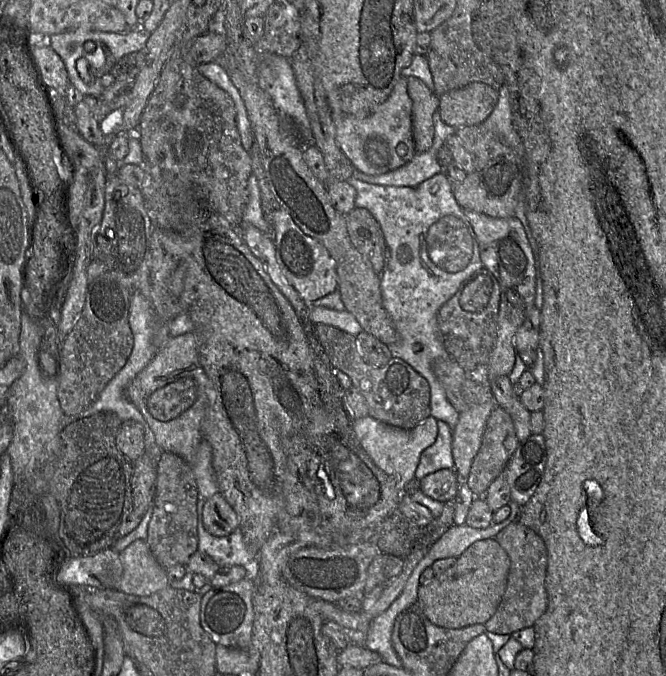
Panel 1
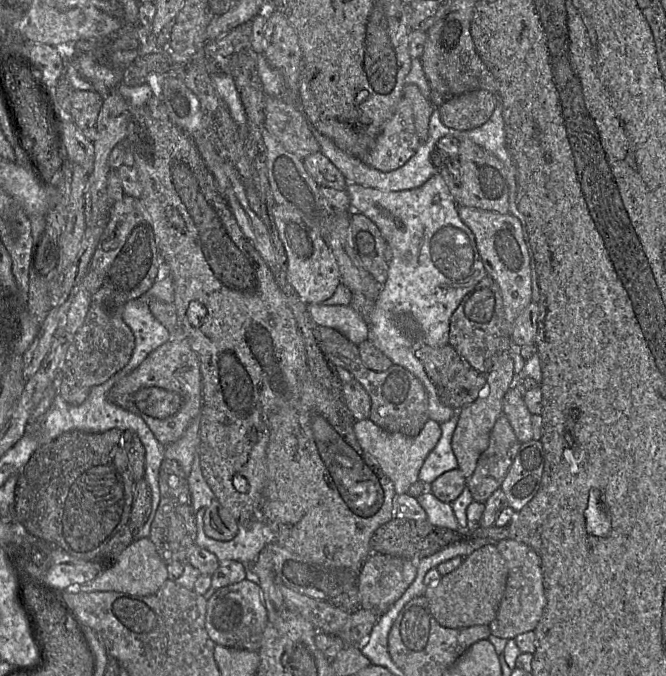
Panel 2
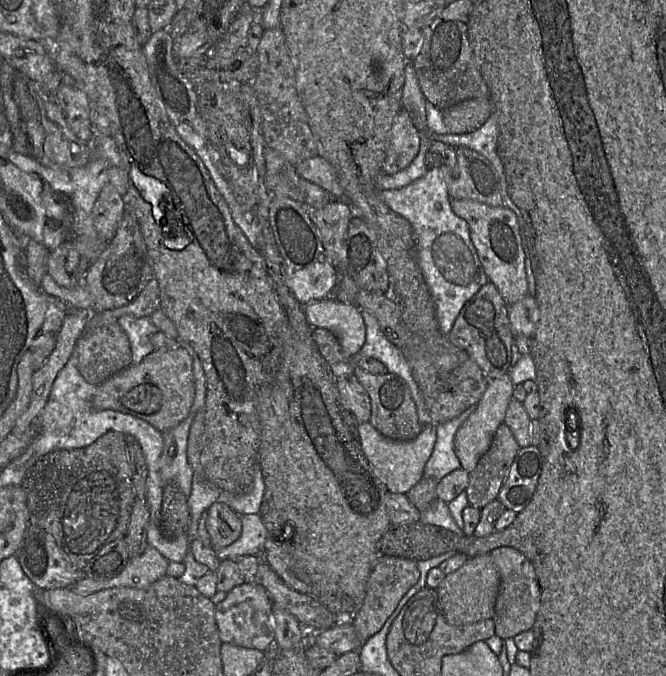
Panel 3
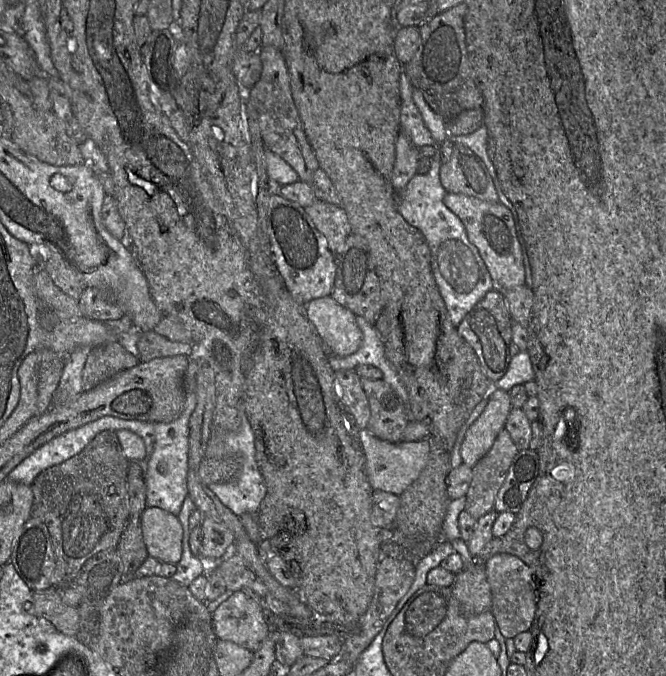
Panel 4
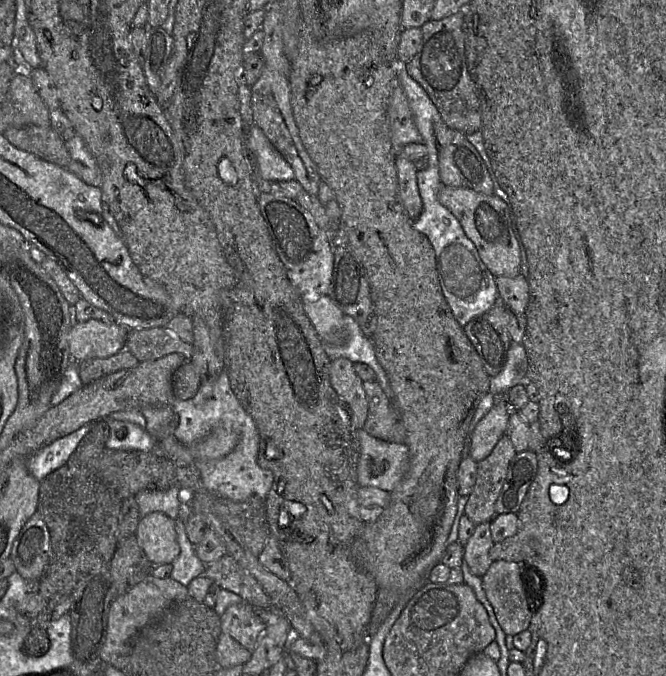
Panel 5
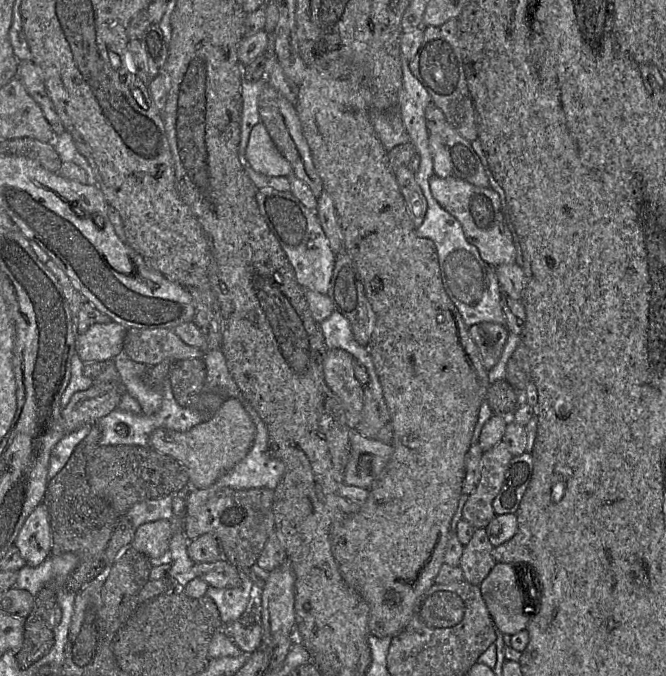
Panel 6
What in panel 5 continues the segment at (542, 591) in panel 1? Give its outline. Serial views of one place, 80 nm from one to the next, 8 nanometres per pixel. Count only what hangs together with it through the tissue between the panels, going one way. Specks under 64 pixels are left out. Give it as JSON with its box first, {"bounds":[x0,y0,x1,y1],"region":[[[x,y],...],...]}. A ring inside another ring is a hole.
{"bounds":[482,560,535,635],"region":[[[498,560],[491,562],[482,577],[482,586],[486,597],[493,607],[496,619],[506,635],[516,634],[528,629],[535,608],[535,602],[529,602],[529,594],[524,580],[532,577],[533,571],[523,570],[522,565],[514,561]]]}

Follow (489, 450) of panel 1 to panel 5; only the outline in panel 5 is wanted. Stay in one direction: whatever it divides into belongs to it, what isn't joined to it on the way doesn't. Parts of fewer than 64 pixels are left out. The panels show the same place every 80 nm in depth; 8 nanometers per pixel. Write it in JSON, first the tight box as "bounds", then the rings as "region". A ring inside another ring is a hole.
{"bounds":[464,434,515,525],"region":[[[504,434],[492,452],[477,462],[475,485],[464,509],[464,514],[475,525],[491,522],[495,517],[495,503],[506,480],[510,461],[515,454],[510,438]]]}

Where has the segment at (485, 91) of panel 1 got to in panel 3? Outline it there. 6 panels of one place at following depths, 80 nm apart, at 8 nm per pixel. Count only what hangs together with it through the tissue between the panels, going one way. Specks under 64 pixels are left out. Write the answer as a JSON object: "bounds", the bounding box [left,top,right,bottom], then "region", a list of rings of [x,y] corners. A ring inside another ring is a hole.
{"bounds":[443,98,494,134],"region":[[[489,98],[462,101],[443,111],[443,121],[452,134],[471,133],[491,116],[494,108]]]}

